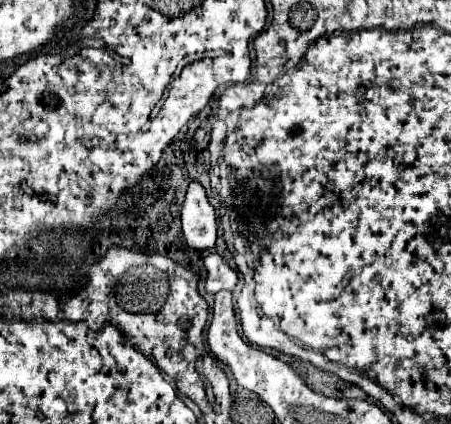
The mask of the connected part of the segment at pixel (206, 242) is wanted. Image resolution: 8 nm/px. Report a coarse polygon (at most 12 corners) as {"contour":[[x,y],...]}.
{"contour":[[192,181],[182,203],[186,243],[214,249],[216,213]]}

